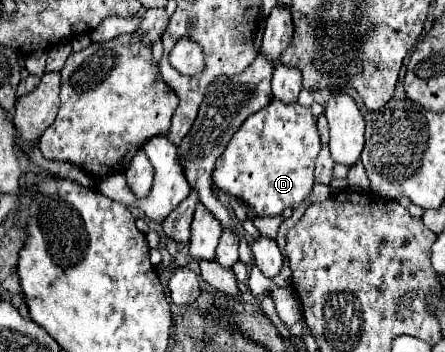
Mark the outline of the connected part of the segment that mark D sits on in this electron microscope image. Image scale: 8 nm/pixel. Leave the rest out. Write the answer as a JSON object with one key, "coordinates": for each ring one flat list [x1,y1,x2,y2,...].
{"coordinates":[[272,99,242,123,224,153,216,159,214,185,242,199,256,215,278,215,286,207,296,209,314,185,314,161,320,151,316,121,310,109]]}

